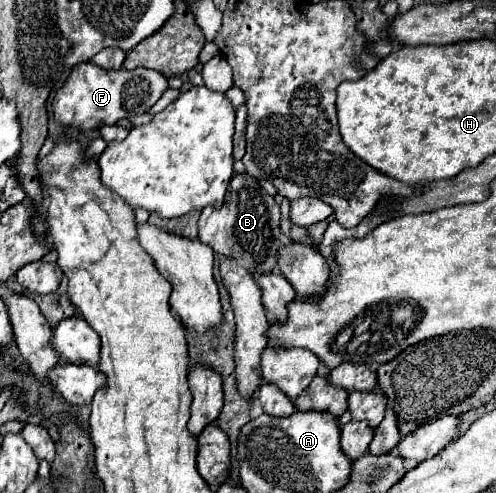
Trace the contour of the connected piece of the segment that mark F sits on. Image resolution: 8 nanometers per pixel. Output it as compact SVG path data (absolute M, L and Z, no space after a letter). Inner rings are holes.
M107 47L107 51L99 51L99 55L95 55L91 61L93 63L87 61L75 67L53 99L55 121L65 127L89 131L99 129L101 125L115 125L119 119L133 119L147 113L167 89L167 77L159 71L143 67L137 67L133 71L121 69L125 61L125 51L119 51L117 47ZM101 67L117 71L103 71Z

